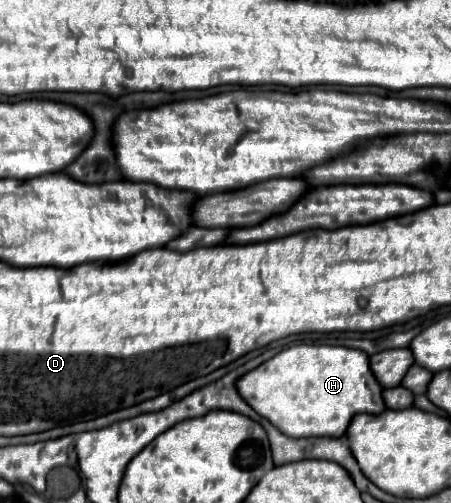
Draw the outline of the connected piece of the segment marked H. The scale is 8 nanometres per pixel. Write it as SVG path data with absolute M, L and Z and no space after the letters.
M301 344L287 348L279 354L275 354L271 360L263 362L255 370L247 372L237 380L239 394L255 408L257 414L267 418L275 428L279 428L285 436L291 438L303 438L303 436L343 436L351 418L355 414L379 414L385 410L381 392L383 388L371 376L369 368L369 356L361 350L345 348L345 346L311 346Z

